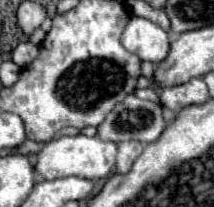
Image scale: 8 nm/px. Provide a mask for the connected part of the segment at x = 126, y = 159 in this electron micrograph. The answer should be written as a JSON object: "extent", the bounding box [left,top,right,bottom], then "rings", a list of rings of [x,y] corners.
{"extent":[116,142,144,174],"rings":[[[120,142],[118,144],[118,162],[116,162],[116,172],[126,174],[132,168],[132,162],[142,154],[144,144],[142,142]]]}

